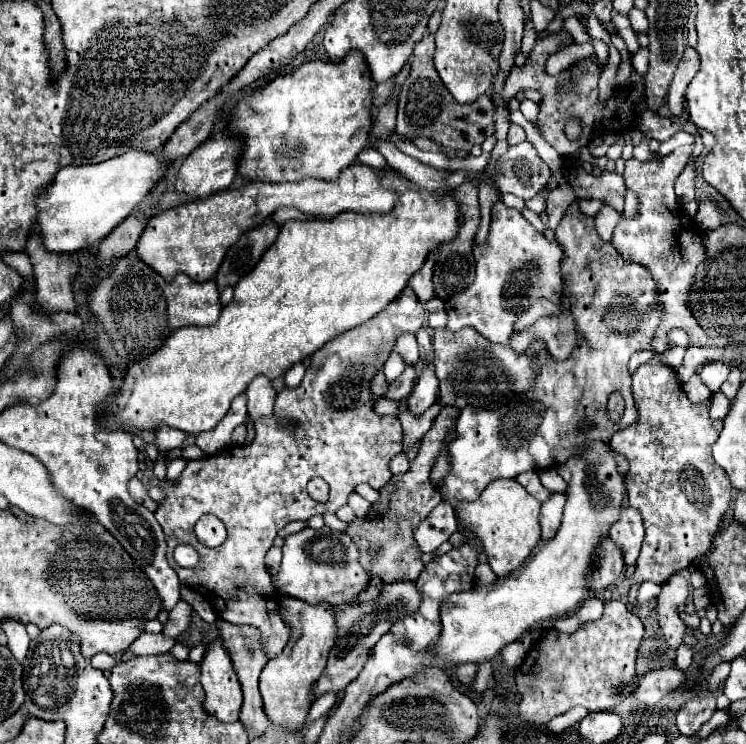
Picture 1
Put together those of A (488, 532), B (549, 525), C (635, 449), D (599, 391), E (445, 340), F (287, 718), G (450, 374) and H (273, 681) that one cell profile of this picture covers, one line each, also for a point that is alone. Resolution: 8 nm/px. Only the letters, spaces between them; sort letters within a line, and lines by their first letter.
A
B
C
D
E G
F H

